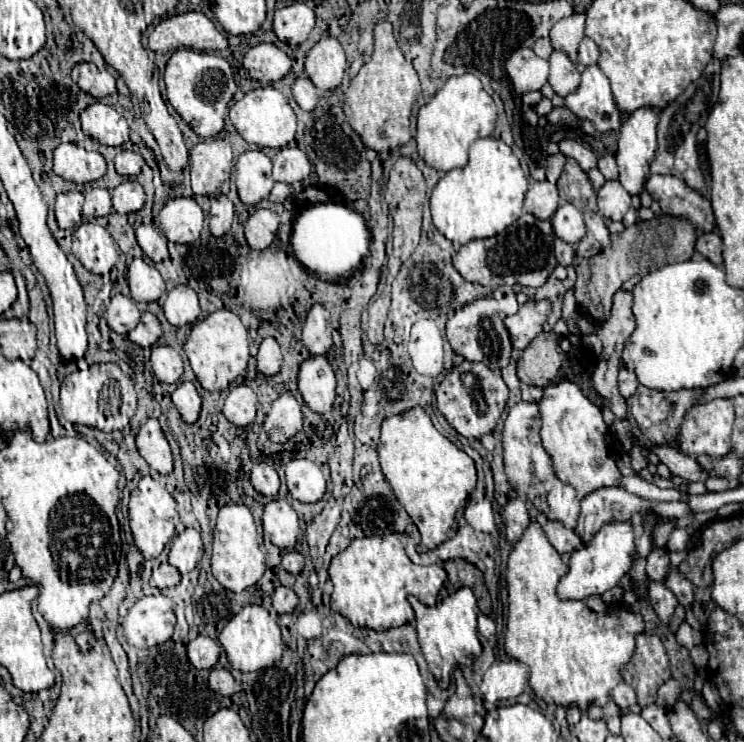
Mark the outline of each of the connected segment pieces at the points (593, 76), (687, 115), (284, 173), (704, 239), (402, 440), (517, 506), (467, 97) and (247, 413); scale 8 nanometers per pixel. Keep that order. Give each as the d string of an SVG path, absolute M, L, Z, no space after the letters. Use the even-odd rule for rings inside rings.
M589 65L581 73L581 85L575 93L565 97L565 107L579 119L587 119L597 131L617 131L623 113L611 95L609 79L597 65Z
M711 59L709 65L705 67L703 75L695 83L691 83L673 103L669 103L665 107L665 111L661 111L661 121L659 121L659 129L657 129L657 151L655 151L655 159L651 161L651 173L675 175L703 197L707 195L707 185L705 185L705 177L699 169L697 131L707 123L707 119L711 115L711 107L715 107L715 103L717 103L719 71L721 71L719 61Z
M295 145L283 147L275 157L273 157L273 179L283 181L283 183L297 183L307 179L311 173L309 159L305 151L301 151Z
M713 231L713 233L703 233L703 235L699 235L695 249L697 249L703 257L707 257L711 263L715 263L715 265L723 265L723 259L721 259L723 241L721 241L719 233Z
M413 407L403 415L393 415L383 421L377 453L381 471L391 483L397 501L405 507L421 533L417 551L425 553L447 541L449 533L455 529L459 507L467 503L467 497L477 483L473 459L445 439L421 407Z
M515 497L515 499L509 499L505 509L503 509L503 519L505 519L505 535L511 543L515 543L525 527L529 525L529 507L527 507L527 501L523 497Z
M471 75L451 77L421 109L417 115L417 147L419 157L437 169L437 171L451 171L455 167L467 165L467 151L475 139L489 137L495 127L497 107L493 99L481 87L481 81Z
M235 385L223 407L223 415L233 425L249 425L255 421L255 409L257 409L257 395L247 385Z

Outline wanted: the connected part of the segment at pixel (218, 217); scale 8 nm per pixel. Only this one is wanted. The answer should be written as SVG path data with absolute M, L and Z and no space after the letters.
M217 195L211 205L211 217L209 217L209 229L215 237L223 237L233 223L235 207L227 195Z

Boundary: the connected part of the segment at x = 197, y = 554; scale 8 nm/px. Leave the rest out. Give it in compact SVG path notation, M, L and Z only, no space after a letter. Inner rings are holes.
M185 529L179 533L169 551L169 563L177 567L181 573L189 573L197 567L203 557L203 541L195 529Z

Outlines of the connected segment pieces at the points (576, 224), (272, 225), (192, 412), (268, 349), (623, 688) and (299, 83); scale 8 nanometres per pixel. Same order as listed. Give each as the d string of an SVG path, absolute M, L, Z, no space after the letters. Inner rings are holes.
M561 203L557 213L551 217L551 225L555 236L569 245L577 245L585 237L583 213L573 203Z
M257 209L245 223L245 239L251 249L267 249L277 233L279 215L271 209Z
M183 381L171 397L173 397L173 405L181 413L181 417L187 423L195 423L199 417L199 411L201 411L201 397L199 397L195 385L191 381Z
M273 337L263 339L263 343L259 345L259 353L257 353L257 369L263 375L275 375L281 363L283 363L283 357L281 357L279 343Z
M623 681L611 691L611 699L613 699L621 709L623 709L623 707L631 707L631 705L637 703L635 691L633 691L627 683L623 683Z
M297 77L293 83L293 97L303 111L313 111L319 101L319 91L309 77Z

